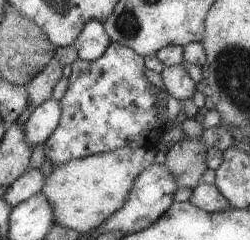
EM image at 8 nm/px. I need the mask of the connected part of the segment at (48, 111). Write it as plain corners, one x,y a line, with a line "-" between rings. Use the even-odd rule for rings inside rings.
52,97
38,105
24,123
23,133
26,142
32,147
44,145
57,127
61,117
60,102

